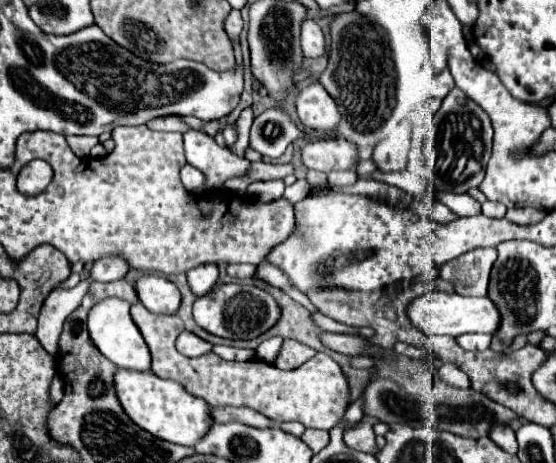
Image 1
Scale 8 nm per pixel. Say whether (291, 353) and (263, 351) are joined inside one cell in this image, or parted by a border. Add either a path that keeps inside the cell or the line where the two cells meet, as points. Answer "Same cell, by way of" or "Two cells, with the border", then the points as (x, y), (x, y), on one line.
Two cells, with the border (275, 364), (275, 361), (277, 360), (277, 357), (279, 357), (279, 353), (281, 352), (284, 340)

